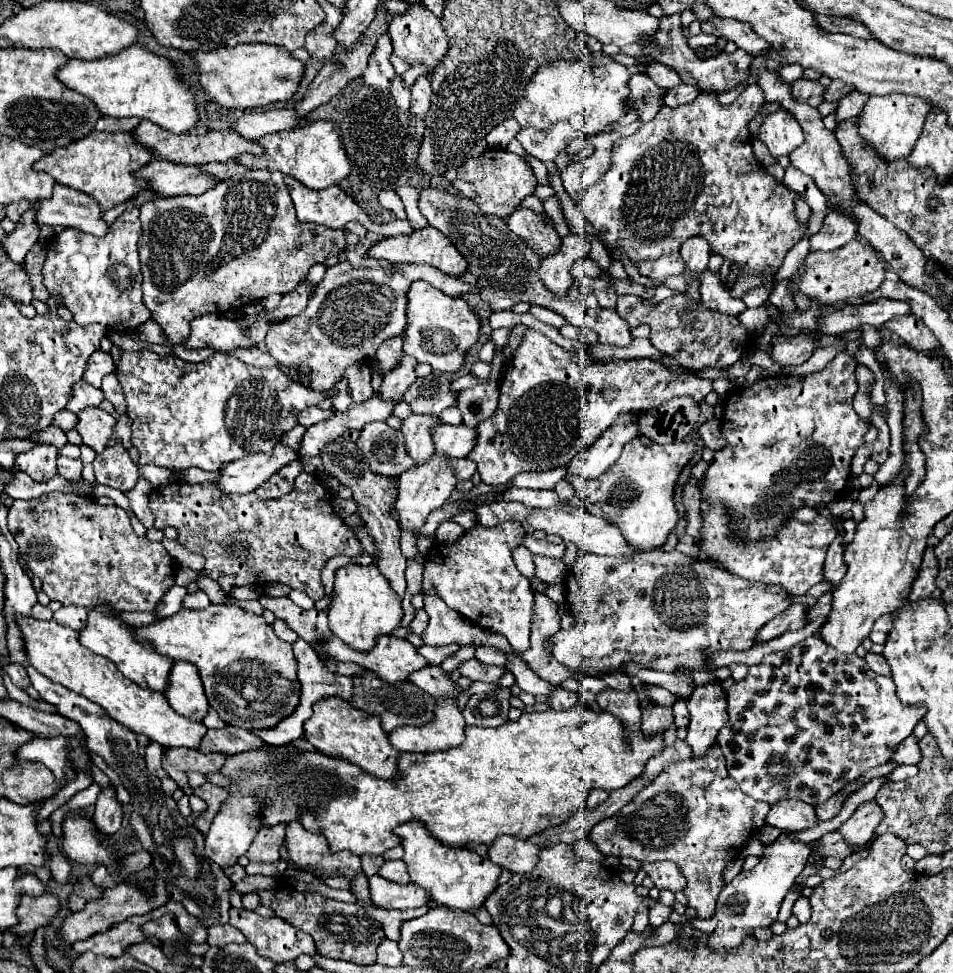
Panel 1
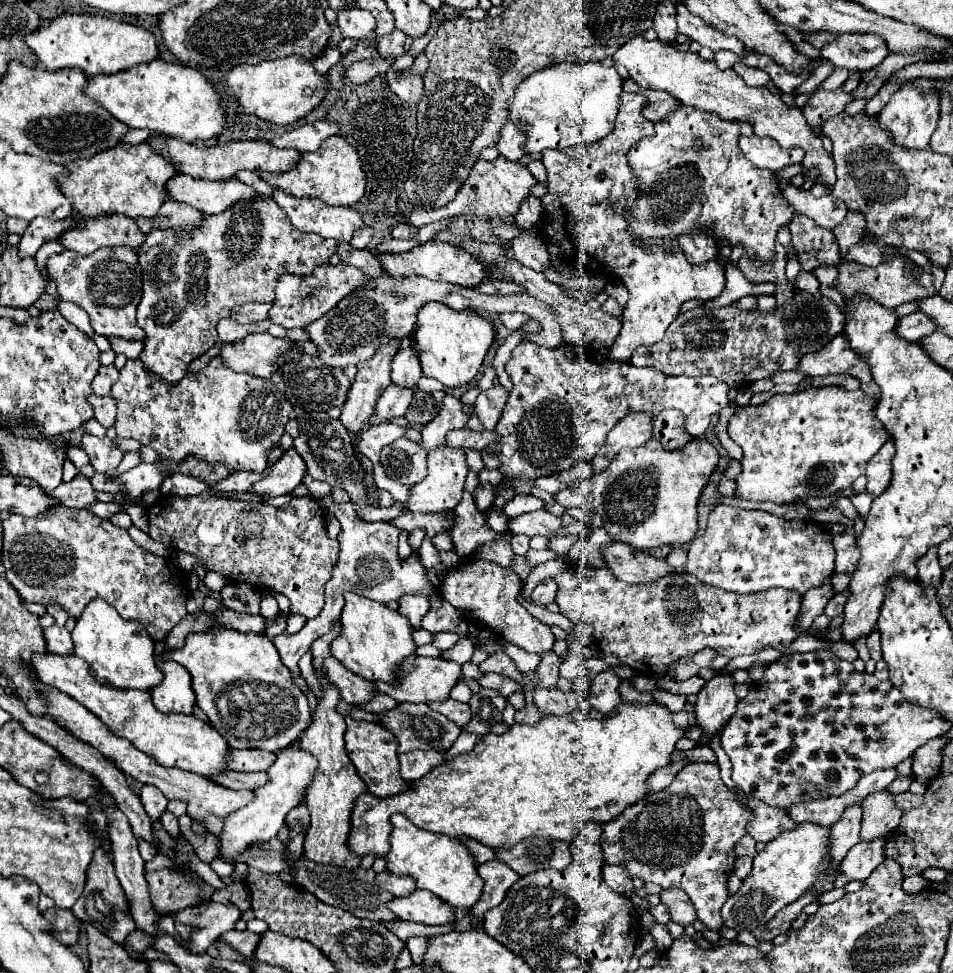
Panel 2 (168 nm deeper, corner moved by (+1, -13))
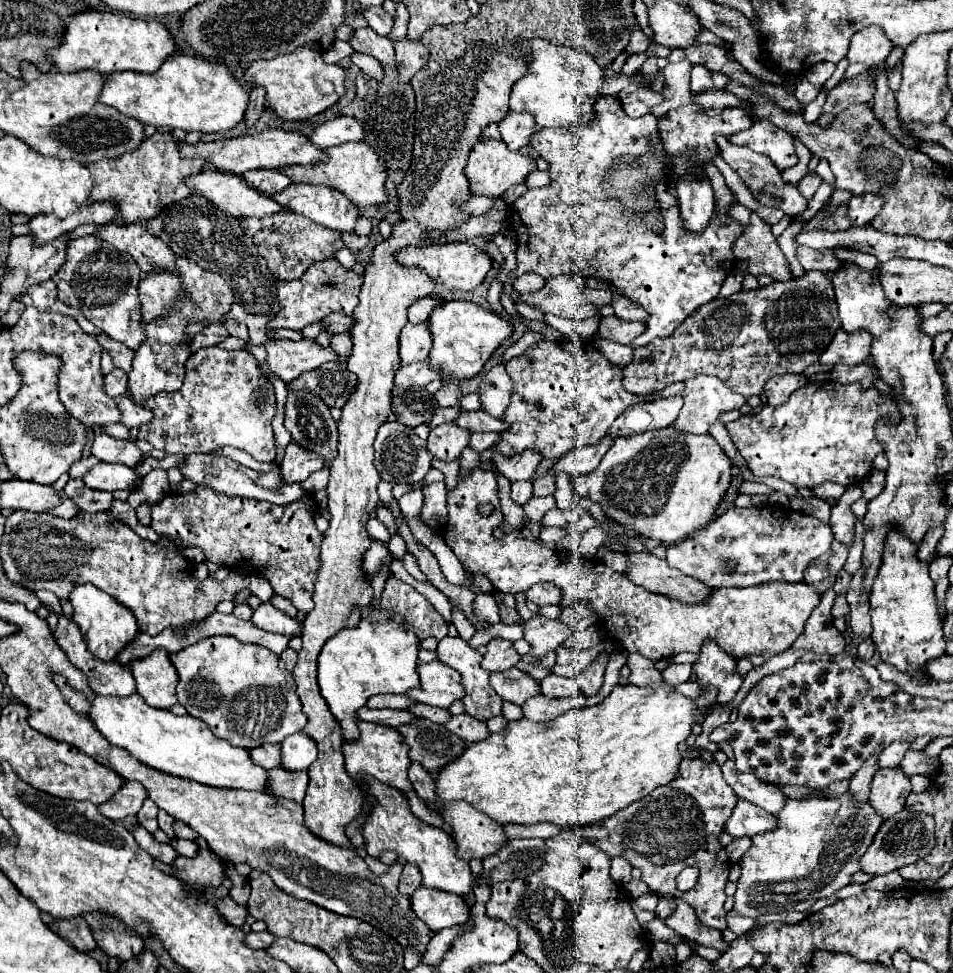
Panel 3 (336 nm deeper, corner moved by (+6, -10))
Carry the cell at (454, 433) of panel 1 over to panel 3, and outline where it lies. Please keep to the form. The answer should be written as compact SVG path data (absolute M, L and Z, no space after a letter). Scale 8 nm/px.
M482 408L472 412L466 412L466 410L460 412L460 416L456 418L456 424L470 432L504 432L504 428L508 428L508 424L504 424L502 418L488 416L488 412L484 412Z

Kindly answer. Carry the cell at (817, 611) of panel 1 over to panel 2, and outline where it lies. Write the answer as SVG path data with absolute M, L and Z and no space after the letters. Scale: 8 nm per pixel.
M843 591L843 593L835 595L835 597L827 603L827 607L825 607L825 615L827 615L829 619L833 619L833 617L837 617L837 615L841 615L841 613L843 613L845 597L847 597L847 591Z

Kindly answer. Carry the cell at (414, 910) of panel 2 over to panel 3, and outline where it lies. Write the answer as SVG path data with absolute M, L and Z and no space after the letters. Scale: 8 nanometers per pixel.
M420 886L412 894L412 910L434 932L464 924L470 914L470 906L462 896L452 896L450 892L436 892L424 886Z

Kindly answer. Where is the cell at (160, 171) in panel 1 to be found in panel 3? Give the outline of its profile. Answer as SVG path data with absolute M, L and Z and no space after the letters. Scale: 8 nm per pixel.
M204 170L196 176L190 176L186 184L194 194L206 196L220 210L226 210L238 218L270 216L284 210L272 200L272 196L258 192L238 174Z

